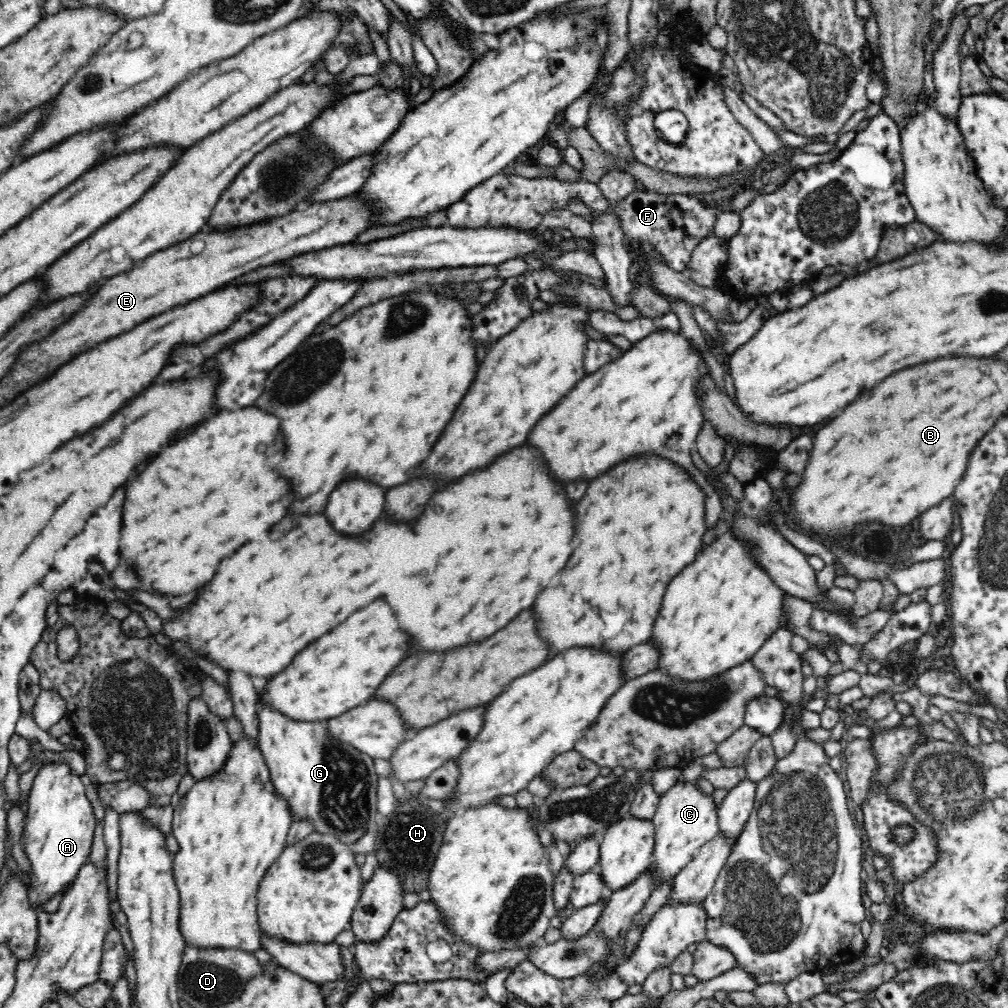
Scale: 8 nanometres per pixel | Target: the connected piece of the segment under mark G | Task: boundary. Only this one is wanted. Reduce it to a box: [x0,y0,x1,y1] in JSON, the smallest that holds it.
[258,698,378,845]

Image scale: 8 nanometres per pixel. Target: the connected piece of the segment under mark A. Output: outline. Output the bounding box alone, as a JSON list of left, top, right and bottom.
[23,762,96,915]

